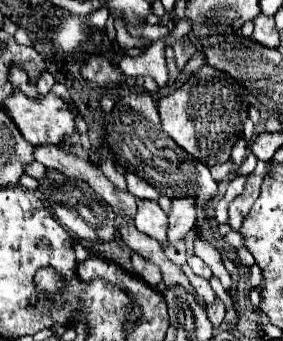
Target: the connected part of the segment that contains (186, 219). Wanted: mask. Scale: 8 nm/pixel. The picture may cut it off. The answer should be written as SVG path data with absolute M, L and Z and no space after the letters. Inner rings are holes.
M193 196L172 199L172 209L168 215L167 239L165 239L165 243L161 243L161 247L165 249L167 245L173 245L177 241L185 241L187 233L193 229L193 225L196 223L196 218L195 198Z

